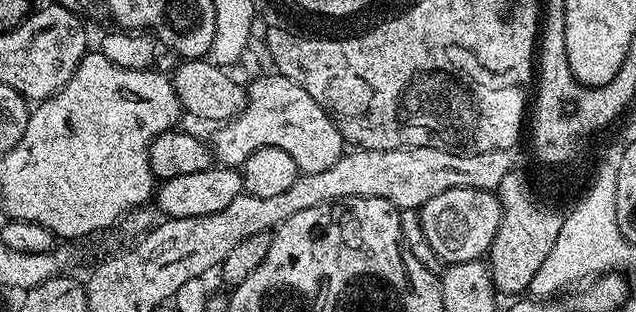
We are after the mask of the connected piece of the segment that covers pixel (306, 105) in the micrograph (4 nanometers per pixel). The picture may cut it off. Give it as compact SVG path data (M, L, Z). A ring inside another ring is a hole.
M277 72L269 73L249 83L246 107L235 118L215 129L218 131L212 141L213 157L223 167L238 168L260 148L284 148L284 152L296 160L303 174L332 168L344 153L344 139L334 119L324 107L316 104L316 100L312 100L312 96L308 96L308 92L304 92L304 88L300 88L300 84Z

